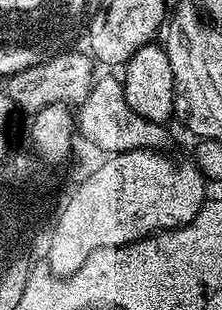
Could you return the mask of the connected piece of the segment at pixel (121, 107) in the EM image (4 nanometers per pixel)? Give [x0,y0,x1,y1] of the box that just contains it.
[76,75,166,155]

